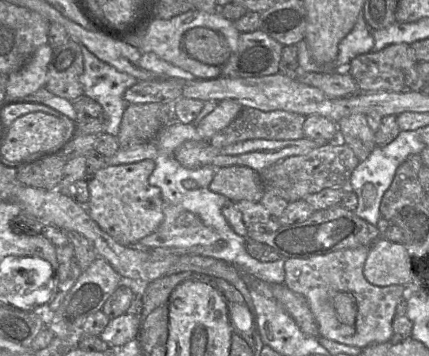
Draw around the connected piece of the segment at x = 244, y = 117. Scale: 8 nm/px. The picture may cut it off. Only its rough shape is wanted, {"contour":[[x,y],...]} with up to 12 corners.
{"contour":[[243,107],[208,142],[304,138],[304,115]]}

